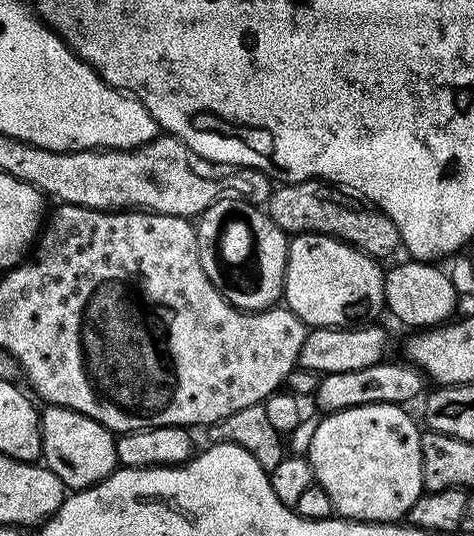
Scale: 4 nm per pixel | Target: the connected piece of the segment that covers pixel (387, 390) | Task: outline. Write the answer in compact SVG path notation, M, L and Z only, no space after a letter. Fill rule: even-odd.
M383 362L364 366L364 370L347 370L340 374L322 376L313 392L312 400L318 403L319 413L322 414L348 410L356 406L372 406L373 404L409 405L409 400L416 399L415 401L417 401L423 395L424 377L413 364L401 363Z

